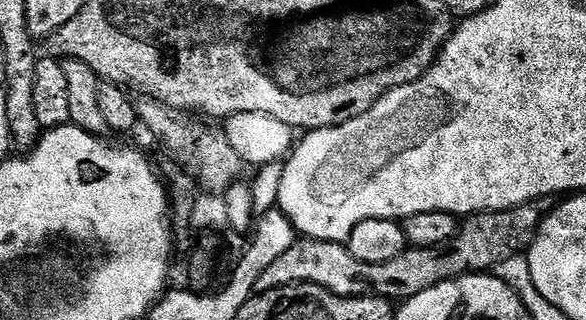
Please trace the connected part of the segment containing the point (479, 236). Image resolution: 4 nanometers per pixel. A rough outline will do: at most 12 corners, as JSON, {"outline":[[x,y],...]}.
{"outline":[[534,203],[465,216],[444,245],[356,261],[298,237],[257,290],[311,283],[349,299],[405,301],[529,252]]}

